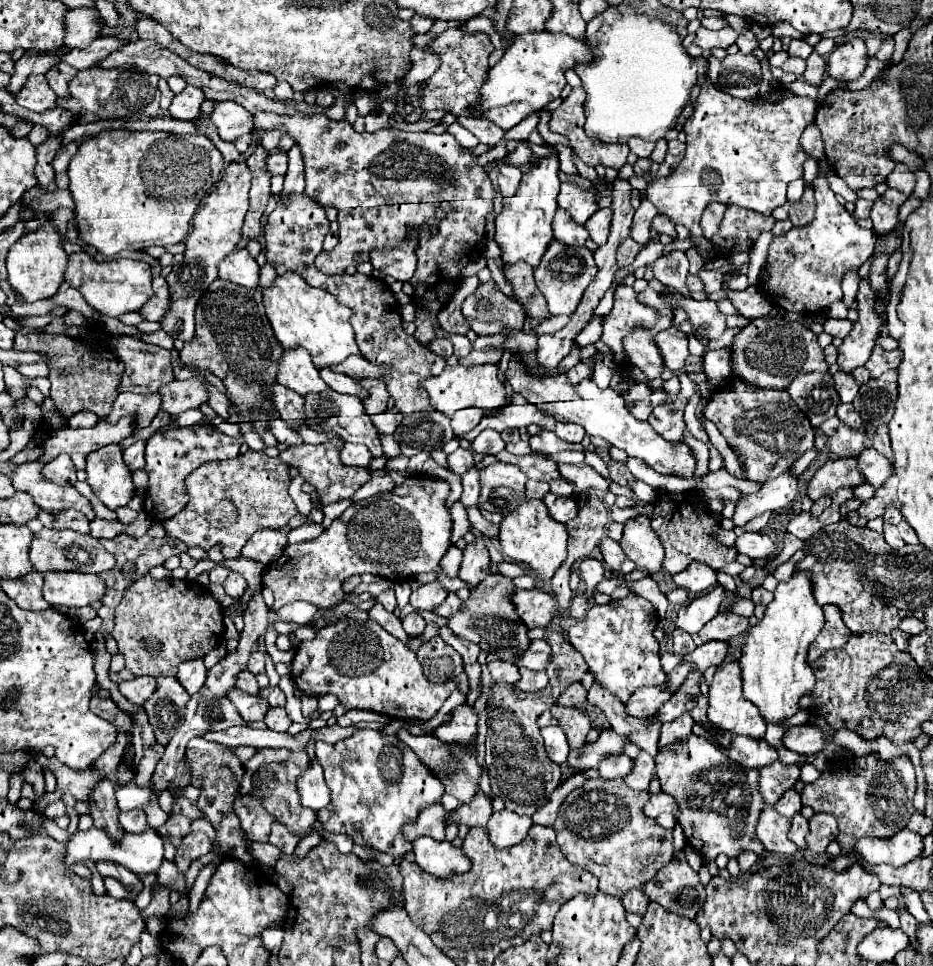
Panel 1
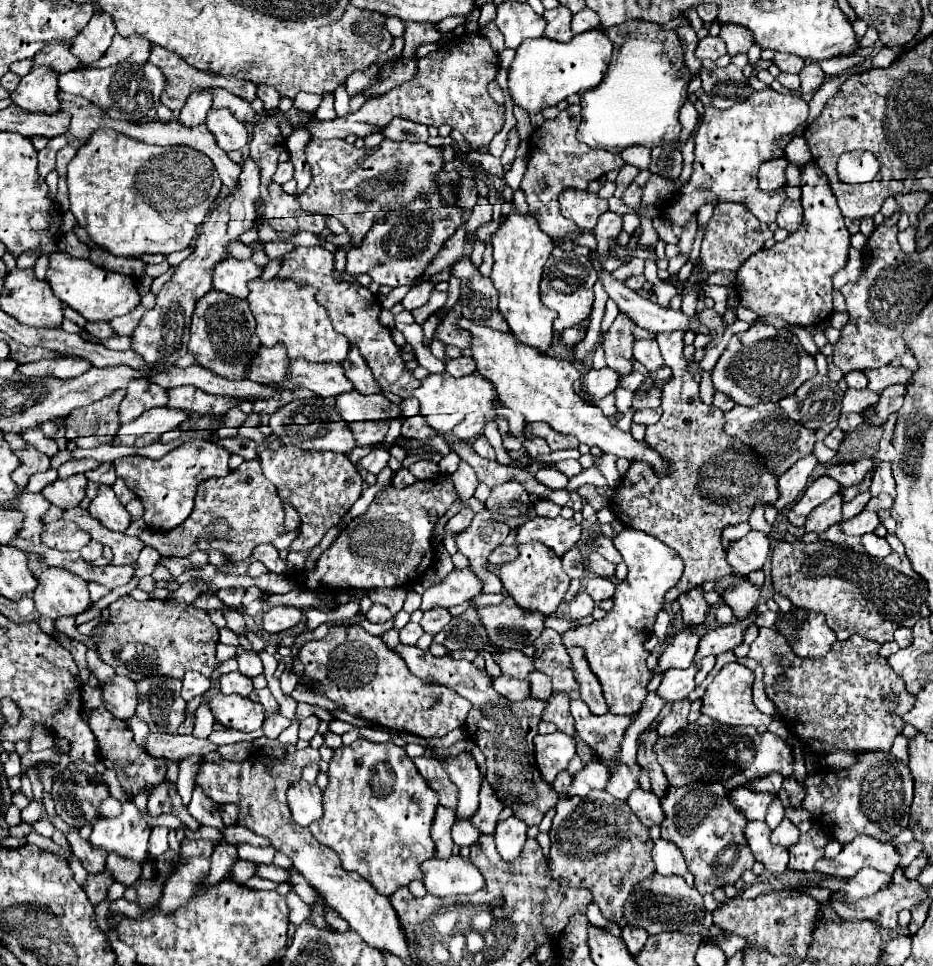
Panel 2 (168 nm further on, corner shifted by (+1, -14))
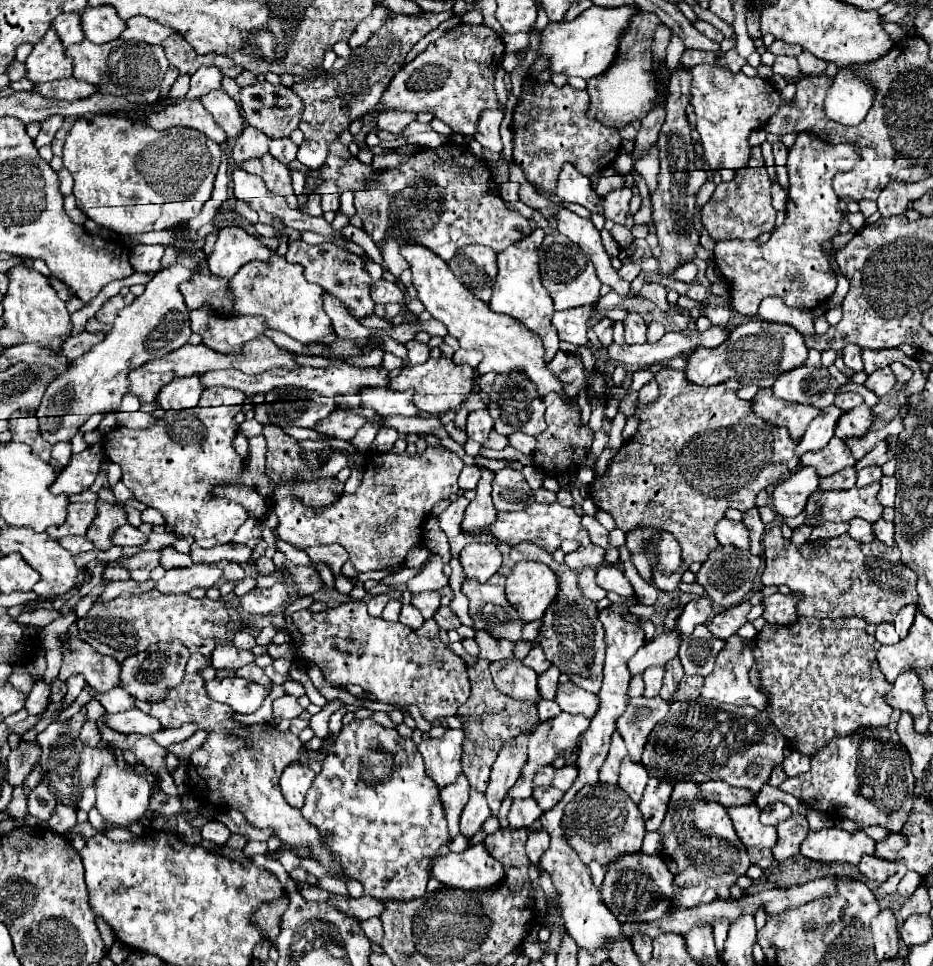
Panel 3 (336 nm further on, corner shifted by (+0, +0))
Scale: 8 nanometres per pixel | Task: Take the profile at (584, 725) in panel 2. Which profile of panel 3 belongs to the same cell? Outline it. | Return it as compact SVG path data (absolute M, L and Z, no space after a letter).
M572 681L560 683L556 703L560 705L562 711L572 713L572 715L580 713L580 715L584 715L588 719L592 719L594 713L598 711L598 695L584 691L582 687L574 685Z

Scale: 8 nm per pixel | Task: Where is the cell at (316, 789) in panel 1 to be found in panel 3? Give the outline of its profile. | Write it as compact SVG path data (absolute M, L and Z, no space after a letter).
M290 763L282 777L280 777L280 787L282 787L282 795L284 799L300 809L304 805L304 799L306 799L306 793L310 789L310 783L314 781L316 773L308 767L308 765L302 765L302 763Z

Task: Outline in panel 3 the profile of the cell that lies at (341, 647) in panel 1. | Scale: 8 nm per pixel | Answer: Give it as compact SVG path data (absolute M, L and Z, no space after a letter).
M348 601L338 607L326 609L324 613L312 613L308 609L302 609L292 615L296 627L304 635L302 645L296 649L298 657L302 661L314 661L328 683L334 687L344 687L348 683L364 687L372 695L374 701L390 703L396 707L418 707L422 717L430 723L438 719L446 719L450 715L456 715L458 707L468 701L470 697L470 681L466 675L466 665L458 655L454 655L444 643L440 645L436 639L418 637L412 629L408 629L402 623L384 621L380 617L372 617L366 609L364 601Z

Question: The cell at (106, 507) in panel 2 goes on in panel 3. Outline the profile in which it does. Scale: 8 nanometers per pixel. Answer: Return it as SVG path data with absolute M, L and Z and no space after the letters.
M98 499L96 501L96 517L92 521L92 527L88 529L86 537L94 541L94 545L102 551L110 549L112 547L112 541L110 541L110 535L126 523L126 511L122 507L118 507L116 503L108 503L108 501L102 501Z

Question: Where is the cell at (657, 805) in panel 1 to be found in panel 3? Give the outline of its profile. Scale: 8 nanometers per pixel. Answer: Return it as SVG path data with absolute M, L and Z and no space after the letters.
M624 757L624 759L626 761L622 761L618 785L630 795L630 799L634 803L640 803L644 789L646 789L646 783L648 783L648 769L644 765L632 763L630 757Z

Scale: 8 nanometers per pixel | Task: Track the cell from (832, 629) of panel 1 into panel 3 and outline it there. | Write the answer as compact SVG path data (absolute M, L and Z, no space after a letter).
M774 593L770 597L764 597L762 605L764 605L764 619L768 623L776 623L776 625L794 625L794 621L798 621L798 599L802 599L802 593Z

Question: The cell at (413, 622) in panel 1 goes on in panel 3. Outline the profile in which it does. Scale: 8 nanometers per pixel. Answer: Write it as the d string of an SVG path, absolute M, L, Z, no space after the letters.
M404 603L402 613L400 613L400 623L410 629L418 629L424 623L424 617L420 615L420 611L416 607L412 607L410 603Z

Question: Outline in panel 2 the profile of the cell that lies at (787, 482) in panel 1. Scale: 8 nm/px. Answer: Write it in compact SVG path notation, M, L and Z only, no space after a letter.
M811 453L811 455L801 457L789 471L785 471L785 475L779 477L779 495L781 497L777 499L777 505L775 505L777 511L785 509L787 505L793 505L799 499L799 495L807 487L809 475L815 467L817 467L817 457Z

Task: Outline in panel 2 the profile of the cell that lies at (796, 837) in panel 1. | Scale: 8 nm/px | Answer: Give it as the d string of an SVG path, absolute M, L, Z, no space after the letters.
M783 819L783 821L771 831L771 841L777 843L777 845L783 845L783 847L795 845L797 839L799 839L799 829L797 829L789 819Z

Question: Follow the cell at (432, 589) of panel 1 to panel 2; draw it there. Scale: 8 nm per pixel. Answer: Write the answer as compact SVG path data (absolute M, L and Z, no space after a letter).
M471 567L465 569L453 569L443 583L429 587L423 593L421 611L433 609L433 607L453 607L461 605L465 601L471 601L473 597L481 595L483 583L481 579L471 571Z

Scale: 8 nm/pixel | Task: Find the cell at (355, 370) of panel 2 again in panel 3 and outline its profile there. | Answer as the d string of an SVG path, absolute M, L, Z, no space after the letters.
M324 293L324 309L326 309L326 313L328 313L328 317L330 317L330 321L332 321L332 325L334 325L338 337L342 337L342 339L352 339L352 341L362 341L362 343L370 341L370 339L368 339L370 329L366 329L364 325L360 325L360 323L346 311L346 307L344 307L338 299L334 299L332 295L328 295L328 293Z

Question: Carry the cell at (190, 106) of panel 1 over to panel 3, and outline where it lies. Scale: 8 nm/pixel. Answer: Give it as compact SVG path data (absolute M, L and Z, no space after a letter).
M200 67L190 79L190 91L186 93L186 99L190 101L190 99L204 97L206 93L218 89L220 81L222 81L222 75L216 67Z

